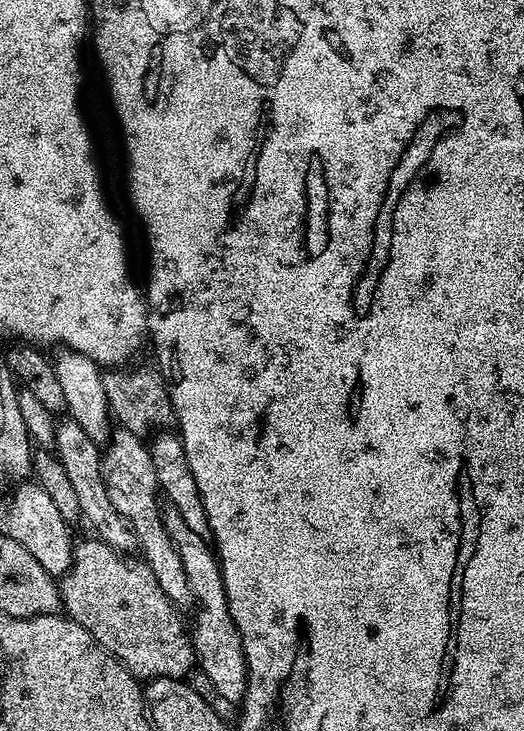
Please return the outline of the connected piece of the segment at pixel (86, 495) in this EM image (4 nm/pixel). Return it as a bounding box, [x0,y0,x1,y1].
[55,418,137,554]

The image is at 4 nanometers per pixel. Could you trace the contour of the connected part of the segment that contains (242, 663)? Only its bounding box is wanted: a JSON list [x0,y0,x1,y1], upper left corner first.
[160,502,248,705]

